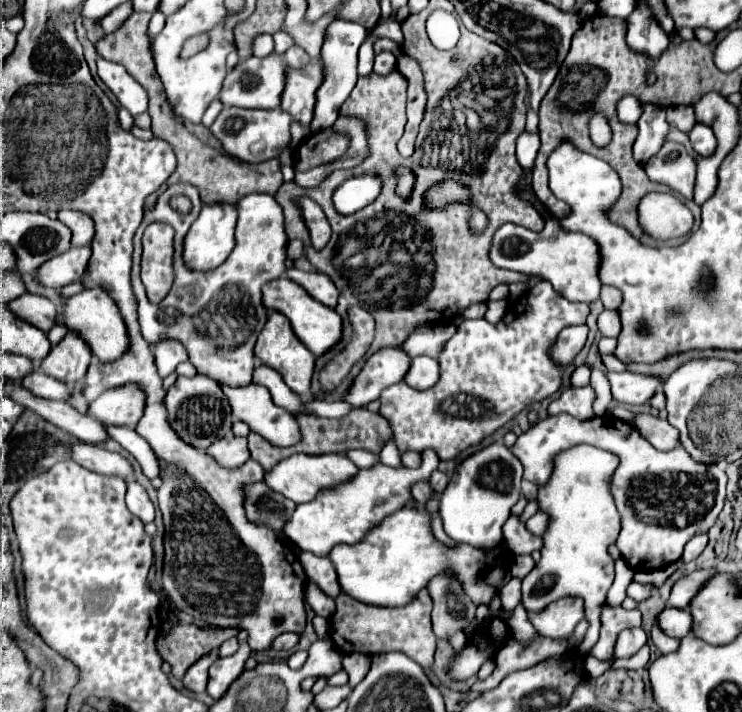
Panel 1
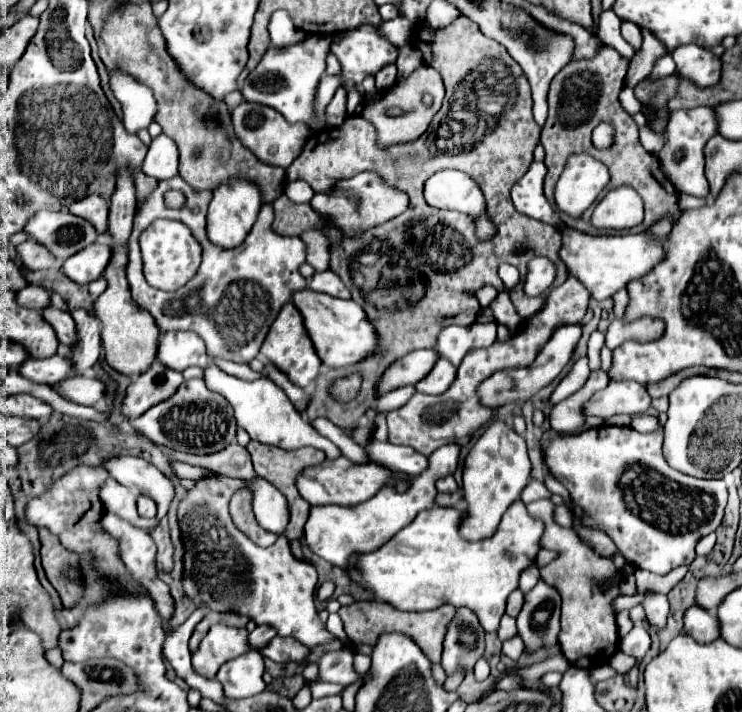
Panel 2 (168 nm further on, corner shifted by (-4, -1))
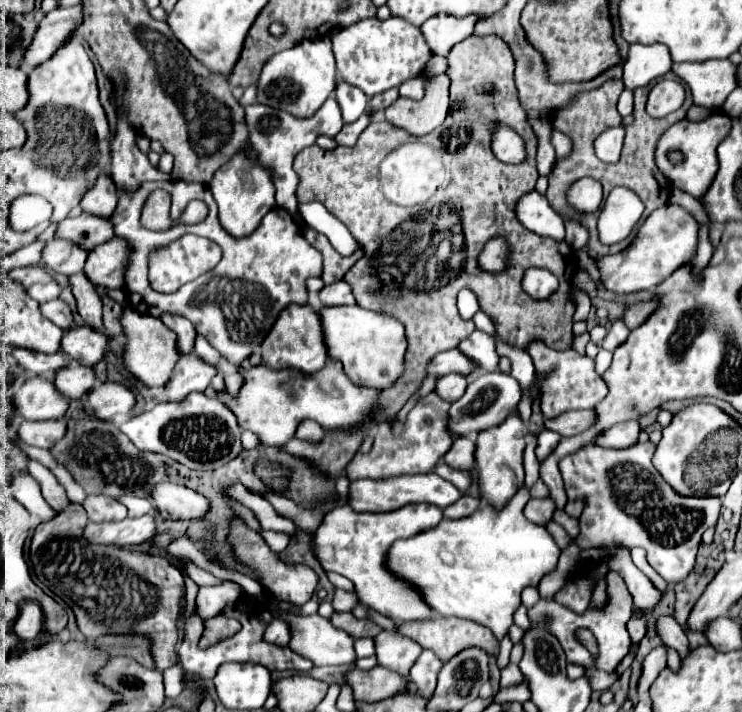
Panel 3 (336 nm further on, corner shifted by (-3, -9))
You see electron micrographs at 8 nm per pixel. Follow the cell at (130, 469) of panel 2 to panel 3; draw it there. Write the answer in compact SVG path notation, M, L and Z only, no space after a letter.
M157 483L151 491L155 509L163 519L195 519L207 513L207 499L179 483Z

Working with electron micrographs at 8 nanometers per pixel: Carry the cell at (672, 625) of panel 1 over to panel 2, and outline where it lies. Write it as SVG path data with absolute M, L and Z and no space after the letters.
M696 605L684 613L684 629L698 643L712 643L720 637L718 617Z

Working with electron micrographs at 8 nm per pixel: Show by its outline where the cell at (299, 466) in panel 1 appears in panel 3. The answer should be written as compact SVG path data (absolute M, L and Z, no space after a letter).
M425 473L425 475L402 475L391 479L355 479L349 485L347 505L353 511L371 511L371 513L383 513L389 509L393 511L407 503L431 503L443 509L449 503L455 503L459 497L461 491L453 483L441 479L435 473Z

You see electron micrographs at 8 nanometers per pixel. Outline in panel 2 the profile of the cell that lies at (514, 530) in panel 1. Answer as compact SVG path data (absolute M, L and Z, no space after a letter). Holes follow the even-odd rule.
M550 499L528 503L528 513L544 521L546 531L542 535L542 549L554 549L560 555L550 564L540 569L544 583L554 587L562 597L562 629L560 629L560 649L570 665L588 669L592 665L608 663L618 651L618 625L612 601L620 595L618 581L614 579L618 569L606 557L590 551L576 535L574 529L564 529L554 521L554 503ZM604 583L608 587L604 589Z

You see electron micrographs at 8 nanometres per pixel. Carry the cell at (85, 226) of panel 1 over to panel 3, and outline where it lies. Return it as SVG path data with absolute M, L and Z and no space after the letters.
M103 173L93 189L89 189L81 201L81 209L89 215L97 215L107 219L117 205L117 187L113 187L109 173Z

